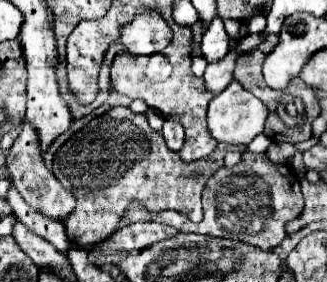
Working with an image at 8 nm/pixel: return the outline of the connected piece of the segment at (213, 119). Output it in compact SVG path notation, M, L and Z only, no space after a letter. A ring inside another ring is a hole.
M231 81L229 87L209 103L207 123L209 123L211 135L217 141L231 143L231 145L249 145L257 135L263 133L267 115L269 115L269 109L257 97L245 91L237 81Z

